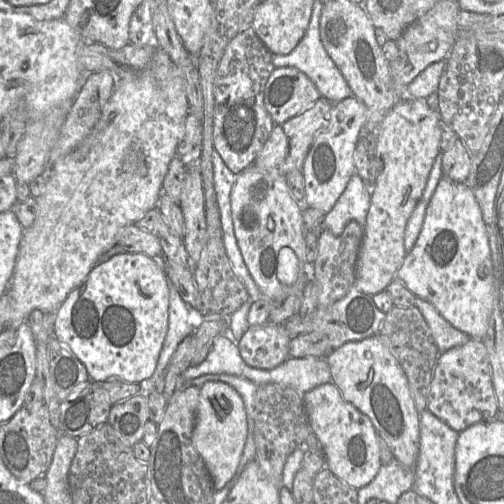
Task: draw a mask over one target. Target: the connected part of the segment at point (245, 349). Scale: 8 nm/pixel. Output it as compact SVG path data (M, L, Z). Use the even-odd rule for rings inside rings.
M267 322L250 326L237 346L249 366L270 370L293 358L289 349L291 339L283 324Z

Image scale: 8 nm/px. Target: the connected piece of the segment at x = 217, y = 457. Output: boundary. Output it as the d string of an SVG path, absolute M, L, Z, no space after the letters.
M211 380L200 386L192 442L201 455L216 491L222 489L238 468L247 438L247 417L240 394L228 383Z

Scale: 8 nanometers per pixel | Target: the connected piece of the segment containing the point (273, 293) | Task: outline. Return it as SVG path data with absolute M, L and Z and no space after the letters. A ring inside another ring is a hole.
M251 165L237 175L231 192L231 212L235 236L244 262L263 297L267 297L270 300L277 300L290 295L290 293L301 293L300 290L304 289L307 284L305 279L306 249L303 206L291 196L286 183L286 176L274 170L267 170L256 165ZM283 247L291 248L298 259L298 275L293 284L282 284L276 275L277 255Z

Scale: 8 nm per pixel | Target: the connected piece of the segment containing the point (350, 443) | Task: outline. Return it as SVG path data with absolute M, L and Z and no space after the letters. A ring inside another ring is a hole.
M333 382L322 384L302 397L310 427L322 444L326 467L352 488L368 485L382 466L377 431L371 420L345 400Z

